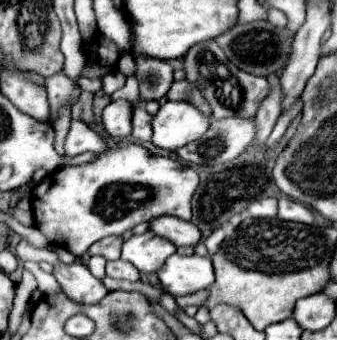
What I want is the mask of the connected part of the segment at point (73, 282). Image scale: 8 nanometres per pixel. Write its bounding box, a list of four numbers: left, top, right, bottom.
[54,261,108,305]

